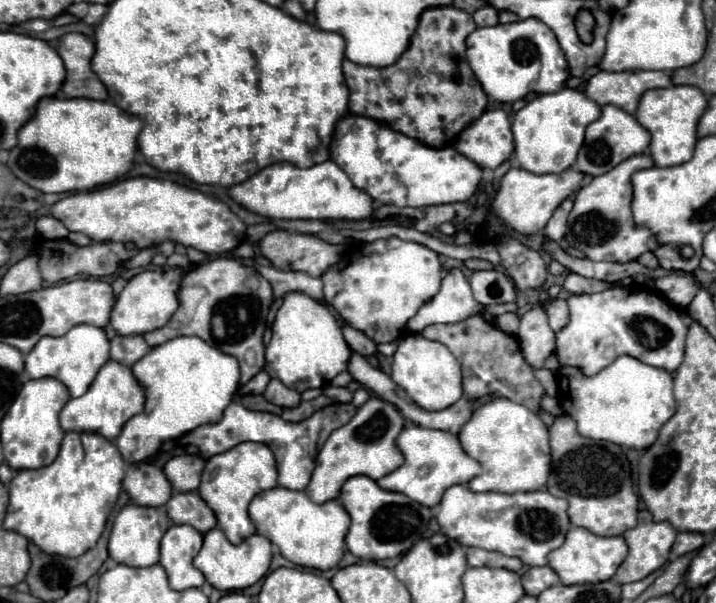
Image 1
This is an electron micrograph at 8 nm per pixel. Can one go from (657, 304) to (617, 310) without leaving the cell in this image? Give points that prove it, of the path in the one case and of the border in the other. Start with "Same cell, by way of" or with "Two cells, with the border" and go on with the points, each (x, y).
Same cell, by way of (637, 308)

